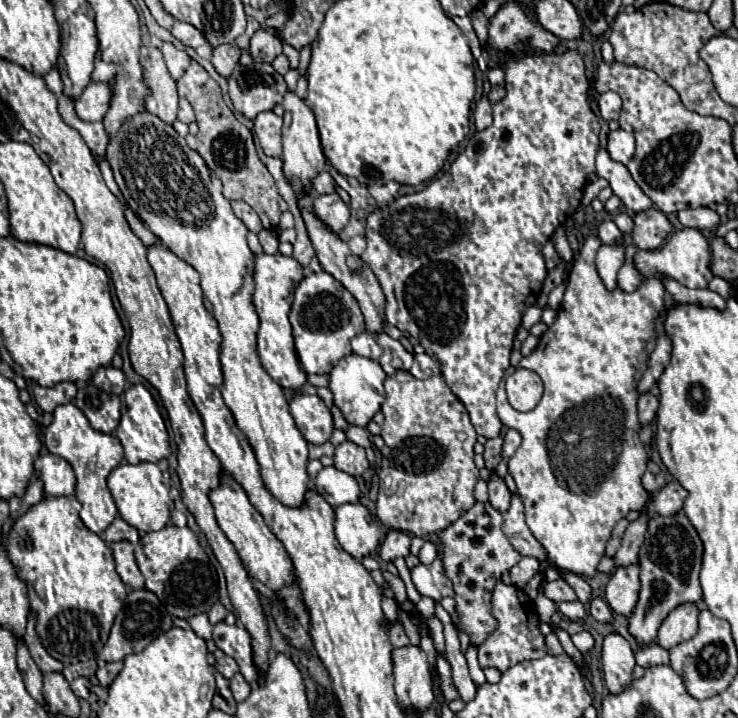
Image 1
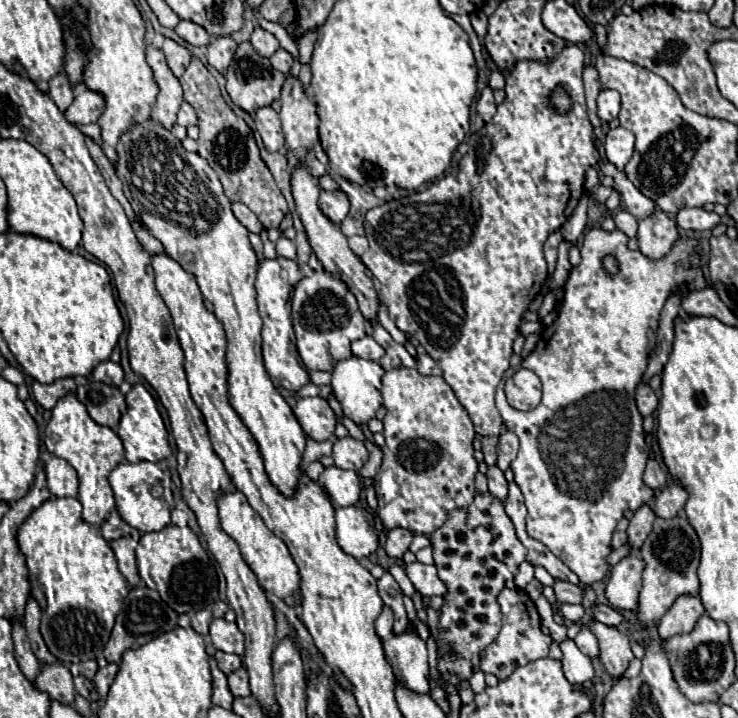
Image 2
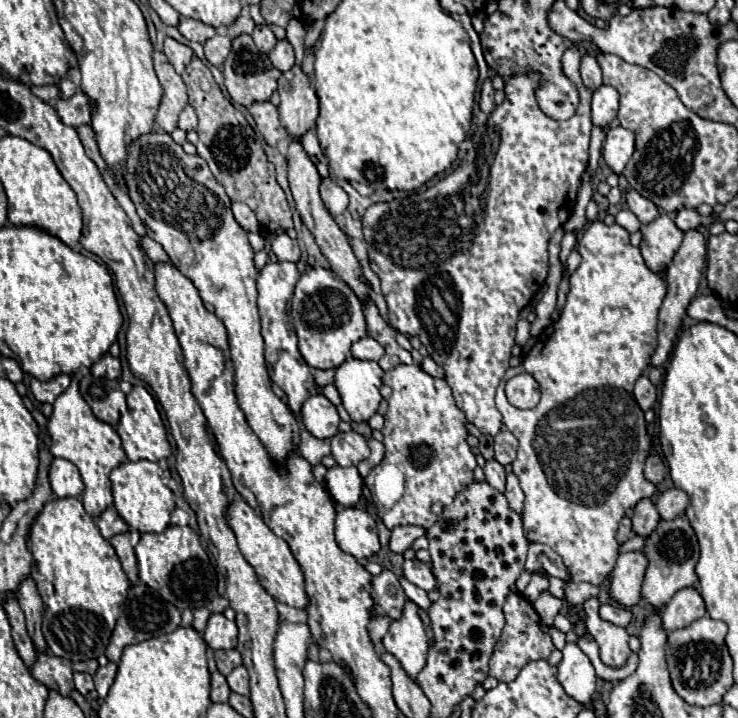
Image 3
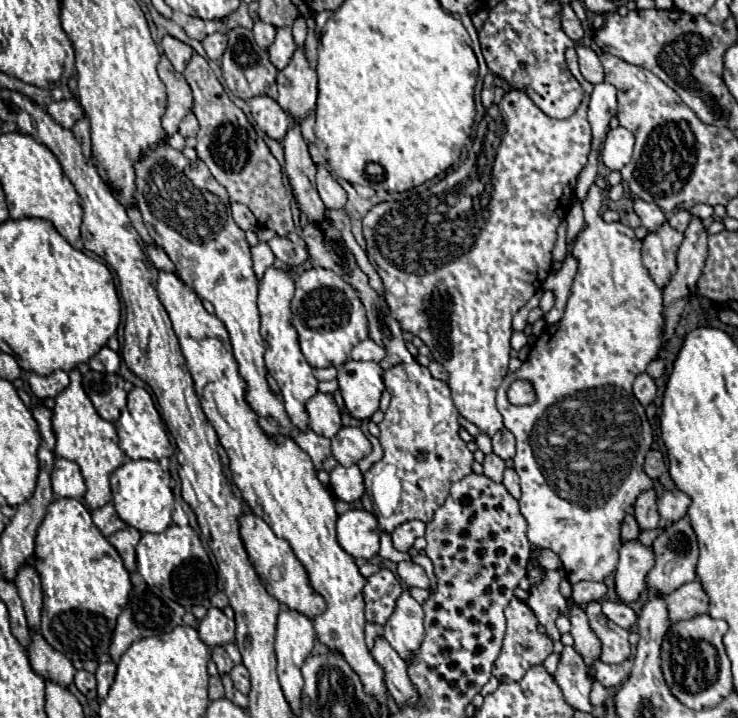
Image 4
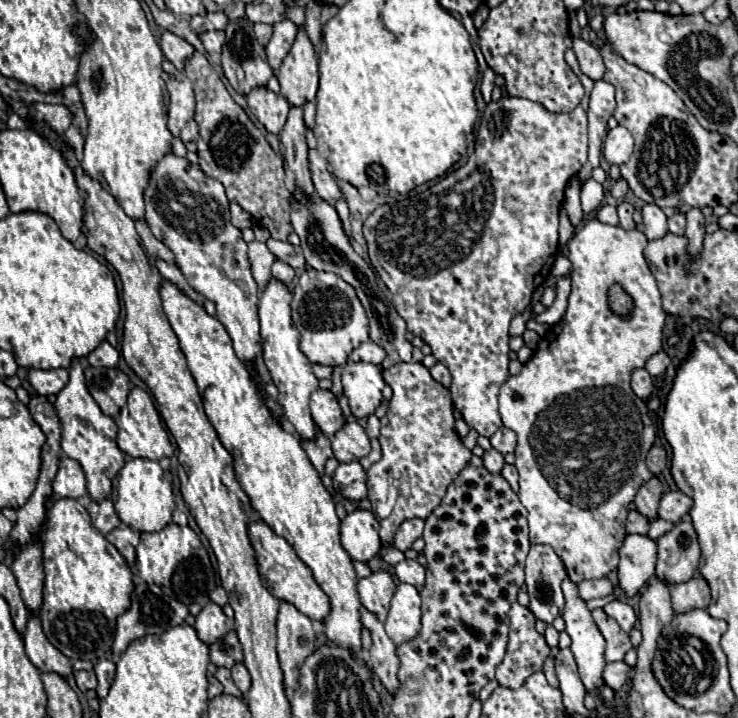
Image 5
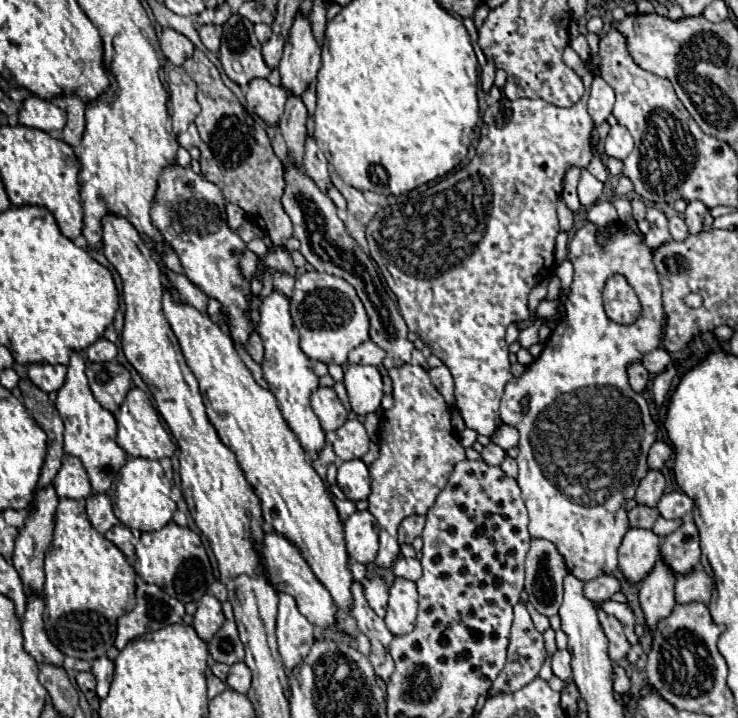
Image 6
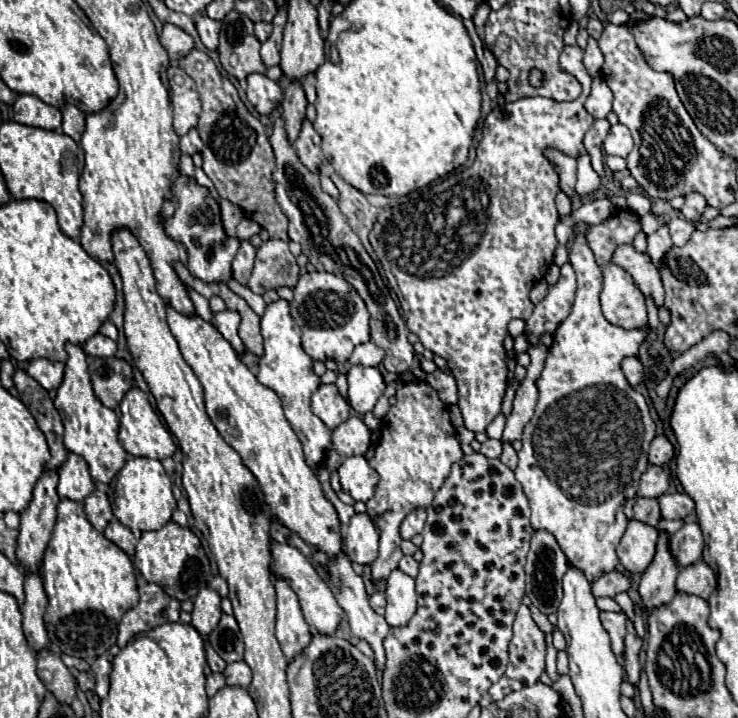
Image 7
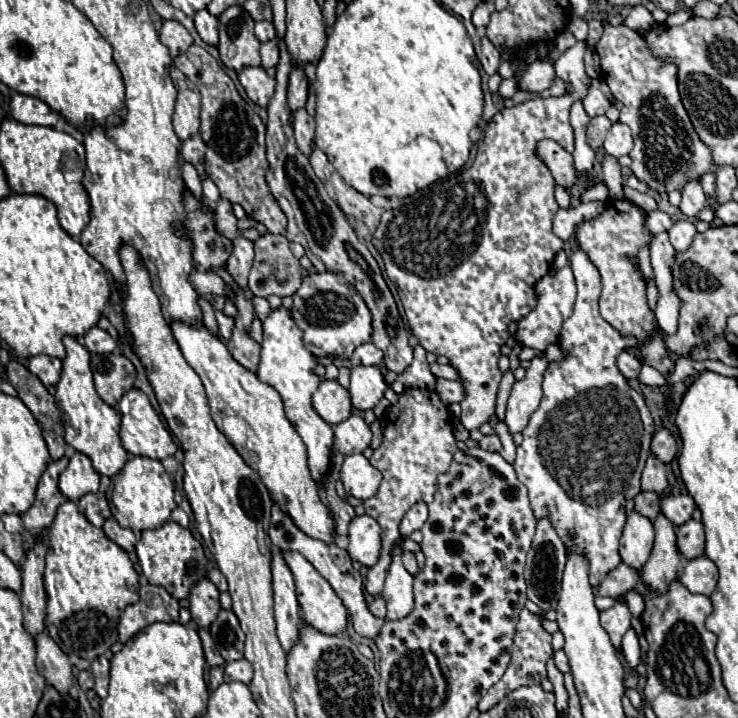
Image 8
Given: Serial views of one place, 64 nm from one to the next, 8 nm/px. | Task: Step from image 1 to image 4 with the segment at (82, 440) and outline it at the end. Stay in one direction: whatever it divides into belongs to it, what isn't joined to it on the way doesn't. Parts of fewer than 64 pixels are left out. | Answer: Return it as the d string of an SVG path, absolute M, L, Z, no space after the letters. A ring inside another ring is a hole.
M74 368L70 372L70 384L56 396L56 406L54 406L54 432L56 432L56 454L72 460L80 466L82 476L86 480L86 502L88 506L100 508L106 502L110 502L110 476L116 468L120 468L126 460L126 454L118 448L118 436L116 436L116 426L108 420L104 420L92 400L86 396L82 388L82 376L80 370Z

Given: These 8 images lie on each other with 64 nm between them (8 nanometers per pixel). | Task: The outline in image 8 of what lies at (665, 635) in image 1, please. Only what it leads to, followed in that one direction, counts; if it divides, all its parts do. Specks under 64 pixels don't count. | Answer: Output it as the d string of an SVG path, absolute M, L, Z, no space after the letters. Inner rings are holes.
M698 556L686 562L680 580L690 592L710 596L718 582L718 568L710 558Z

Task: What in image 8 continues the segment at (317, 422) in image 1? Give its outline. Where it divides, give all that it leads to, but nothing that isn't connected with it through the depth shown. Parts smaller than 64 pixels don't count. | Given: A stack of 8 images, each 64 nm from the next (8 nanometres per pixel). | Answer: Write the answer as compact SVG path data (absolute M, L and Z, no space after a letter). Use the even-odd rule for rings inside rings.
M322 380L312 396L312 404L328 424L340 424L340 420L346 420L352 414L350 394L338 380Z

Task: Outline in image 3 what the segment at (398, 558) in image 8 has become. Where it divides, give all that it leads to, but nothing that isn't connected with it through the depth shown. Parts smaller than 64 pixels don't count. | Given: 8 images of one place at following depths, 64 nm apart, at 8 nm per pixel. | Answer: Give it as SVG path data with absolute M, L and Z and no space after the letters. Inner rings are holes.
M404 602L402 616L392 620L382 644L388 652L392 652L408 672L416 680L416 672L424 668L424 648L428 648L428 638L424 630L424 622L420 618L420 608L412 602Z

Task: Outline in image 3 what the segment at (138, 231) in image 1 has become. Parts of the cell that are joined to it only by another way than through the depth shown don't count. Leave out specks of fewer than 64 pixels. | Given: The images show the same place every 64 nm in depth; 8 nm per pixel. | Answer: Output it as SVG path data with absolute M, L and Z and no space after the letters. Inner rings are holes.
M144 236L144 238L140 240L140 244L142 244L144 252L148 254L148 258L150 258L154 264L158 264L158 262L170 262L170 258L168 258L168 254L164 252L164 248L162 248L158 242L154 242L150 236Z

